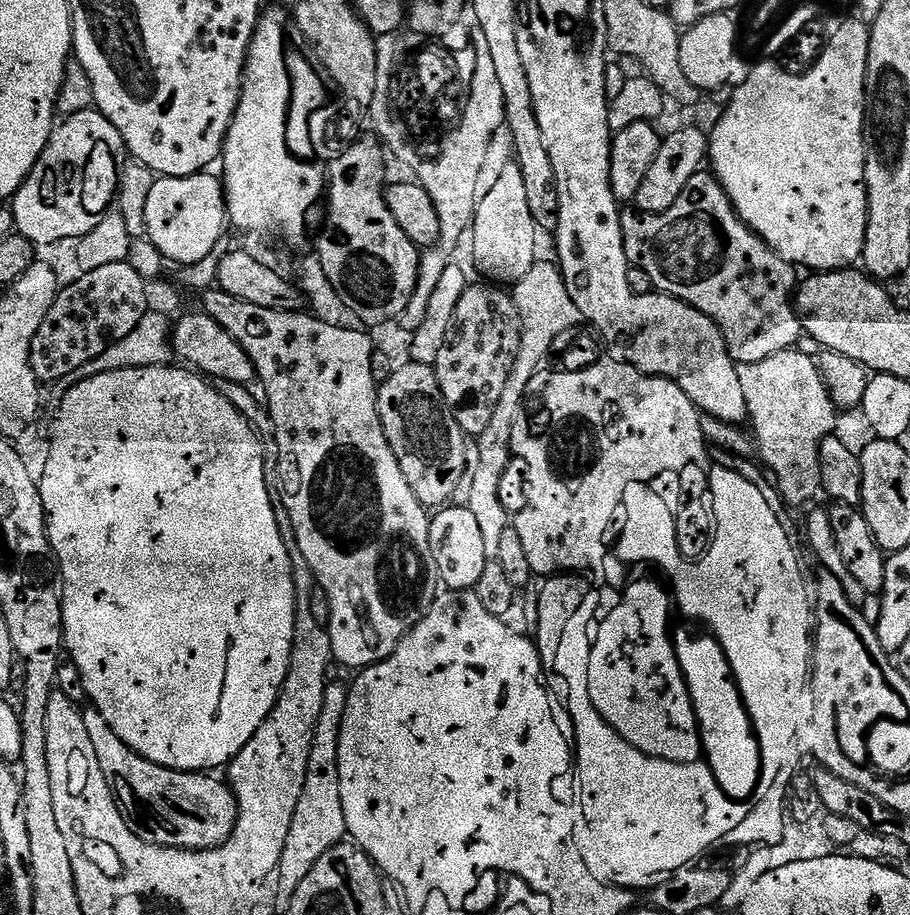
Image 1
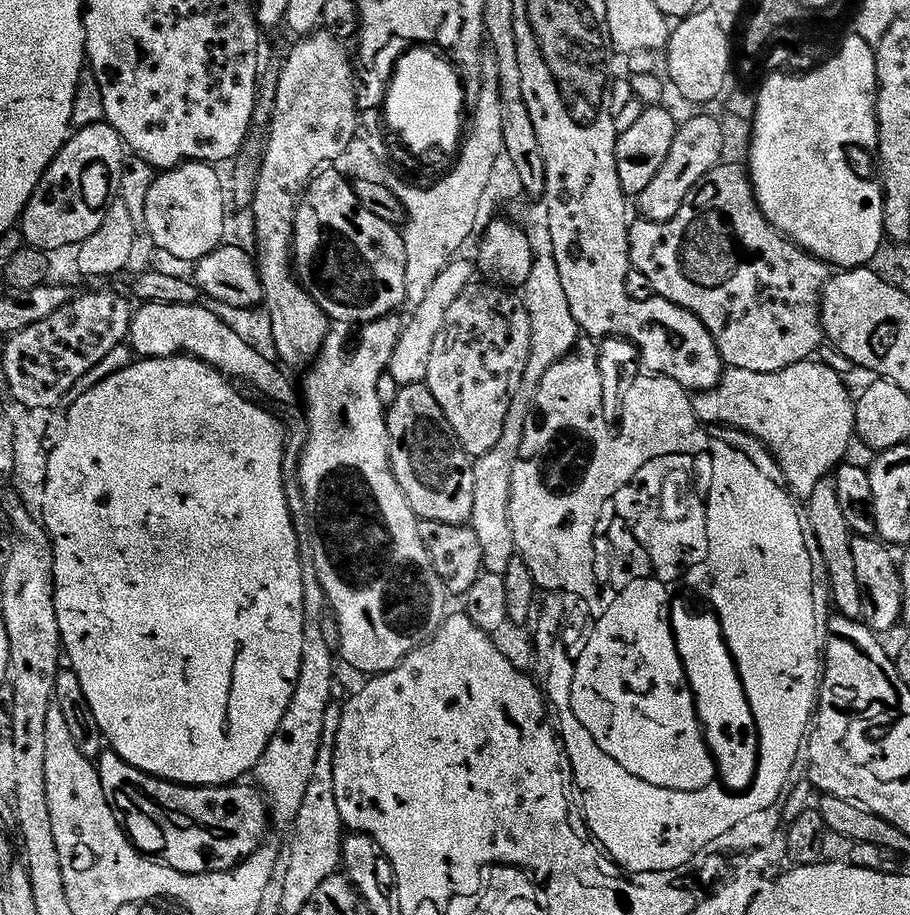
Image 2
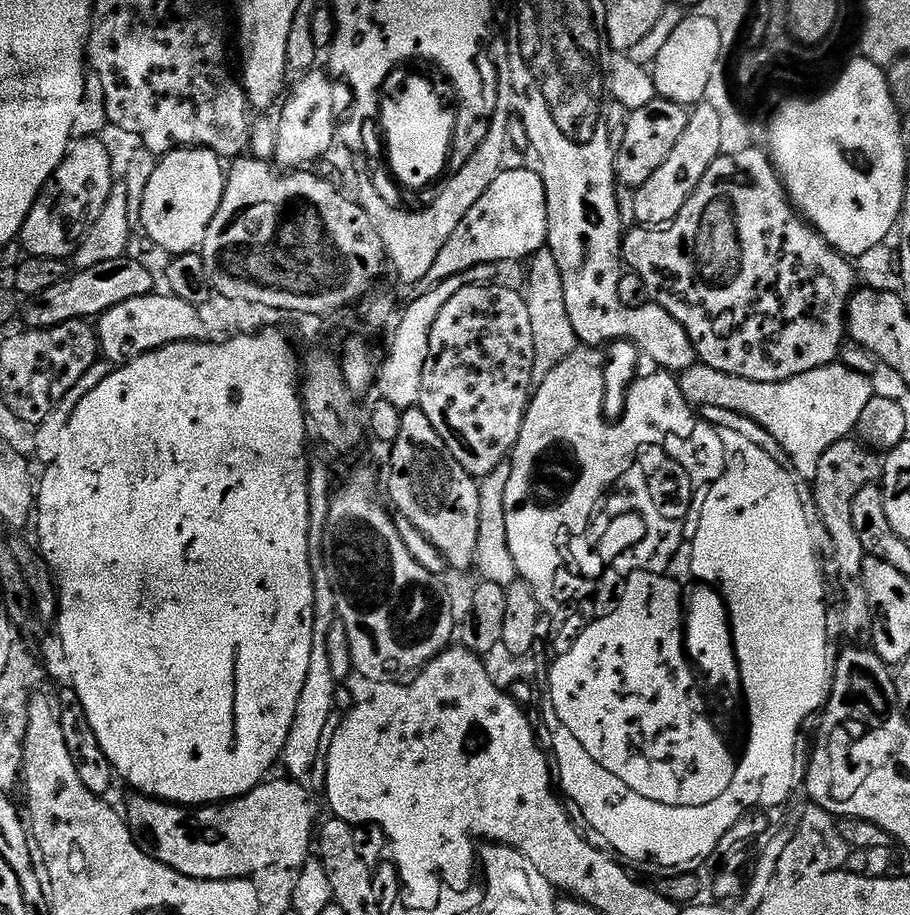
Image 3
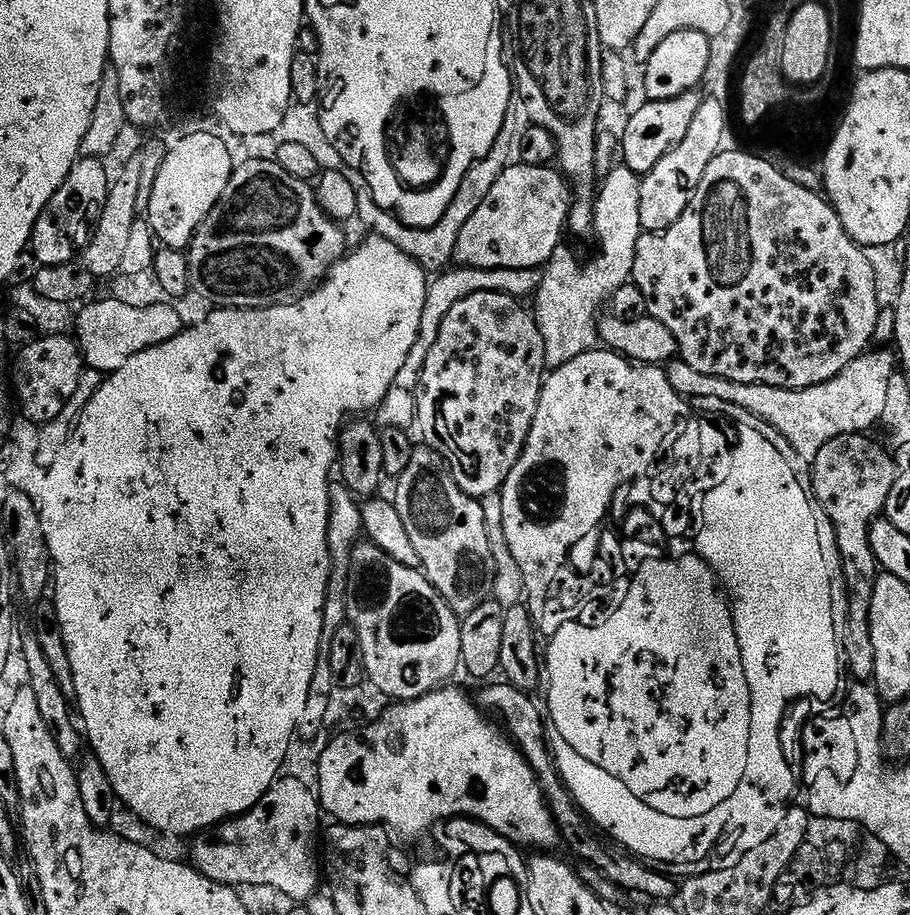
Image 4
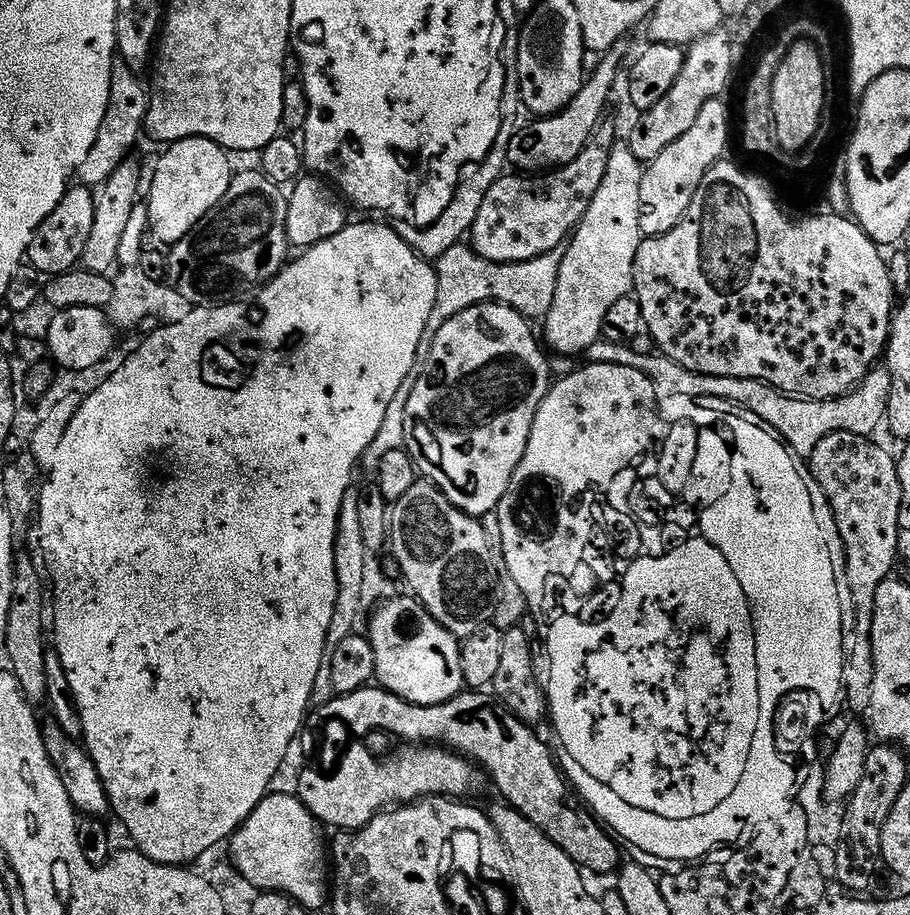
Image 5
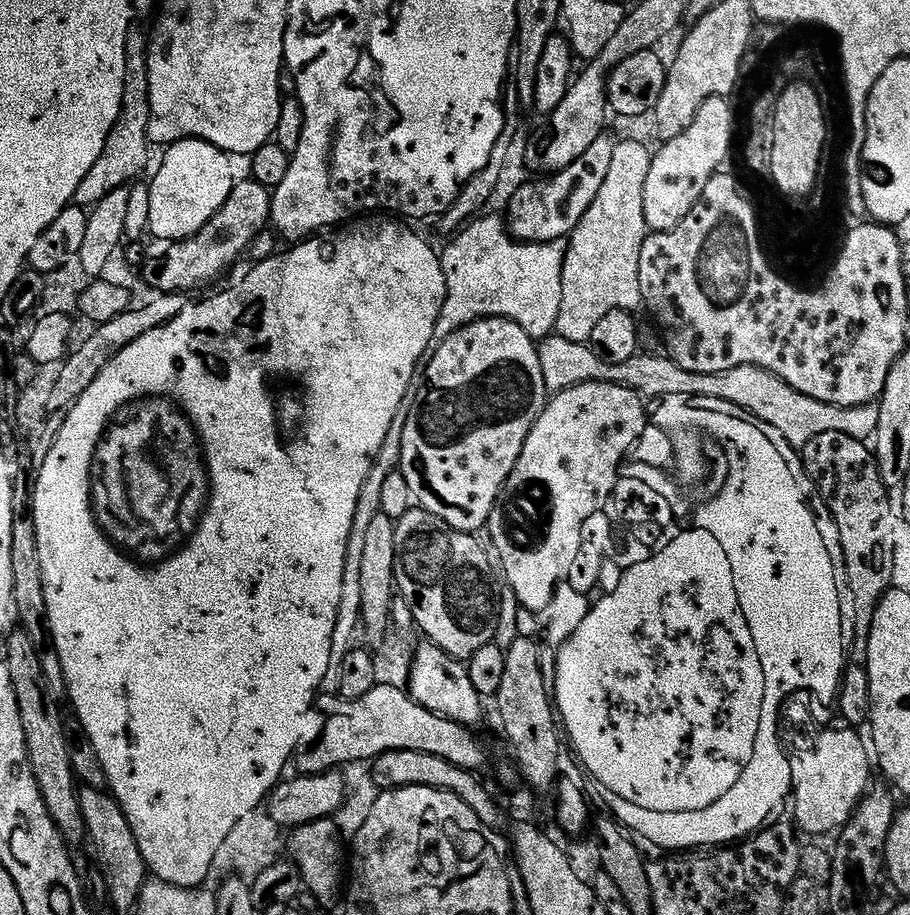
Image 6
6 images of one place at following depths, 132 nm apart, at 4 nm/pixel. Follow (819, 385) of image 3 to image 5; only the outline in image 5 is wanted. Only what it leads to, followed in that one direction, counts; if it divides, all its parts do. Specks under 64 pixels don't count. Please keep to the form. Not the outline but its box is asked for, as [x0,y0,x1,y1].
[586,338,892,458]

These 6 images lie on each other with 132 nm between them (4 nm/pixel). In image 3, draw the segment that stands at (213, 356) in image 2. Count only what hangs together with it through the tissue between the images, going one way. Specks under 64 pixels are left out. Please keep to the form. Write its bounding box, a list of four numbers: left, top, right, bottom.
[98,294,206,366]

